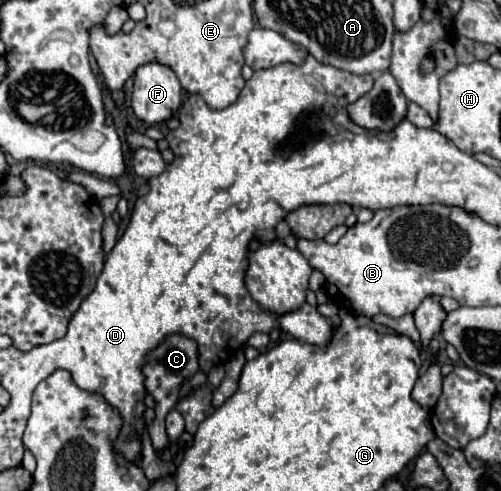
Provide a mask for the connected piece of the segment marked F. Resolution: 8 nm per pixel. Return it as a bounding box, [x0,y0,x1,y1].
[132,63,182,125]

